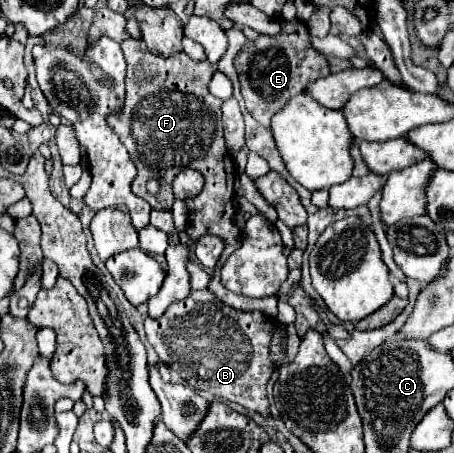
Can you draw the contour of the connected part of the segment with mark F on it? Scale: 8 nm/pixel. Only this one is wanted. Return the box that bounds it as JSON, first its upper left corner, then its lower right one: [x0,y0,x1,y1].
[108,38,277,318]

